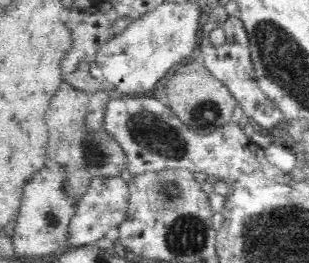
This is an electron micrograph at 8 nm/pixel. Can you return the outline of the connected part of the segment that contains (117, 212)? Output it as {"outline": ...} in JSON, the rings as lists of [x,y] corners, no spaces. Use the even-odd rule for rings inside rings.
{"outline":[[[92,176],[91,184],[77,203],[72,218],[71,247],[94,245],[102,237],[113,236],[118,227],[124,223],[124,219],[127,218],[129,199],[129,185],[120,176],[111,178]]]}

